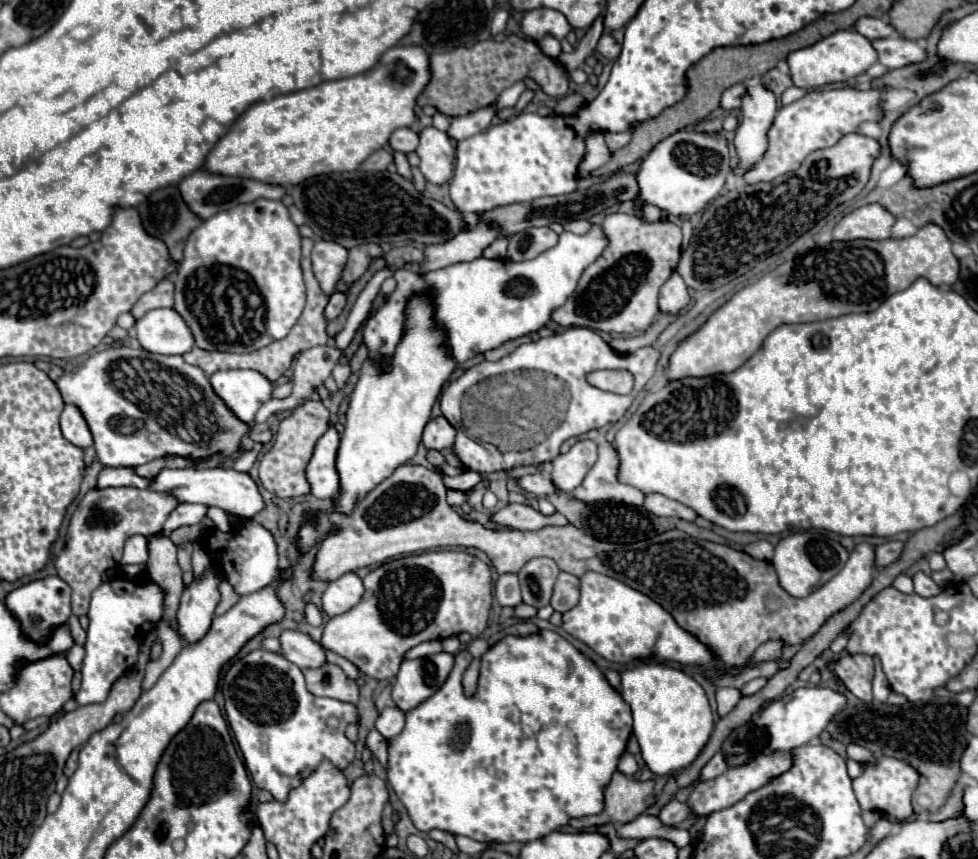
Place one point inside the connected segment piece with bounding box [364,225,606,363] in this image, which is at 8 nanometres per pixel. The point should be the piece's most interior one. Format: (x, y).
(482, 304)

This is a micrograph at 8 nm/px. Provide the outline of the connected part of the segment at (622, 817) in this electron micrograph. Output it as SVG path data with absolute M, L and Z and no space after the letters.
M620 771L612 775L610 785L604 789L606 809L592 817L572 819L570 825L574 829L596 827L604 823L630 823L638 815L642 815L654 803L654 781L636 781Z

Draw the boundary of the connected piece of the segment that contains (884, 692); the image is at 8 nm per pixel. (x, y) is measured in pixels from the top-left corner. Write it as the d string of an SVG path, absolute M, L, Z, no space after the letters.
M874 657L874 663L874 699L884 703L884 701L888 699L888 695L890 695L890 685L888 685L888 681L886 681L886 677L884 677L881 662L877 657Z

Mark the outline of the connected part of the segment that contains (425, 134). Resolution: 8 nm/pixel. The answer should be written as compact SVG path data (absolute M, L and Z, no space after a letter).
M426 127L420 133L420 145L416 153L420 157L420 171L426 181L434 185L444 185L450 181L454 169L454 147L444 131Z

